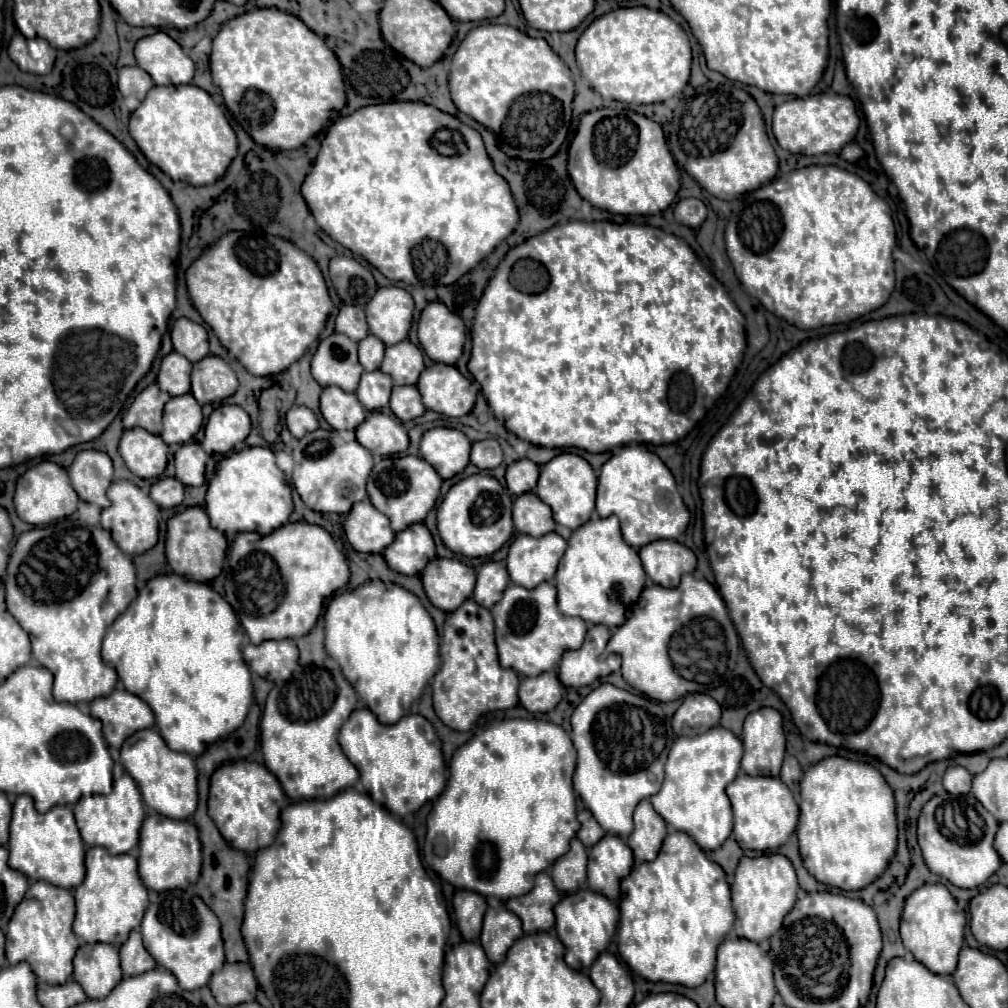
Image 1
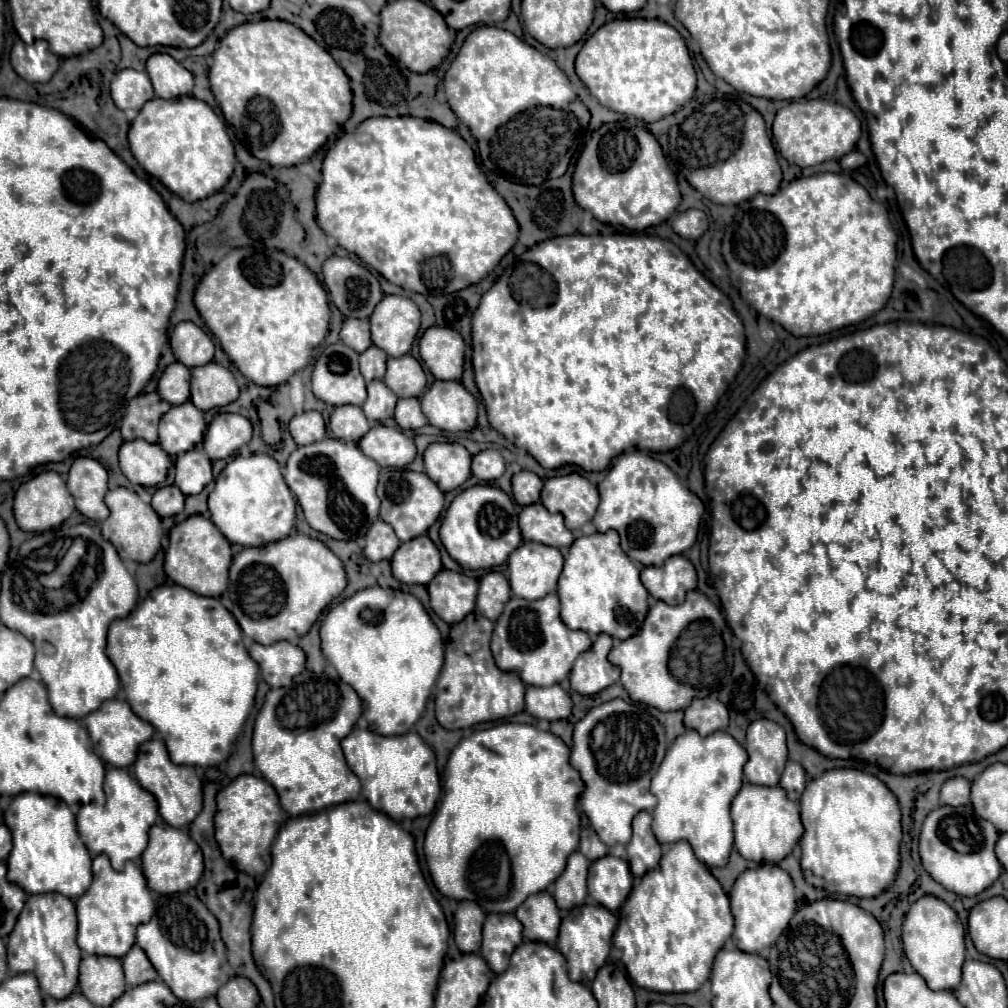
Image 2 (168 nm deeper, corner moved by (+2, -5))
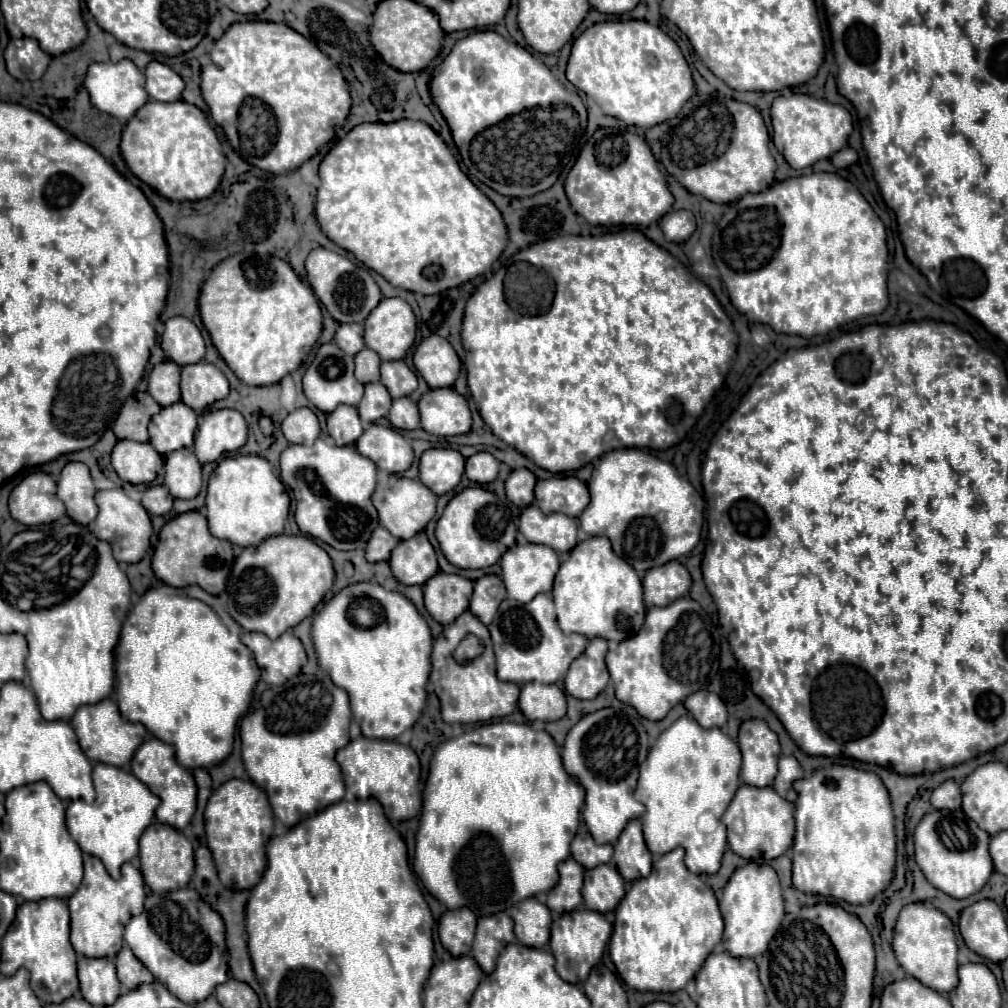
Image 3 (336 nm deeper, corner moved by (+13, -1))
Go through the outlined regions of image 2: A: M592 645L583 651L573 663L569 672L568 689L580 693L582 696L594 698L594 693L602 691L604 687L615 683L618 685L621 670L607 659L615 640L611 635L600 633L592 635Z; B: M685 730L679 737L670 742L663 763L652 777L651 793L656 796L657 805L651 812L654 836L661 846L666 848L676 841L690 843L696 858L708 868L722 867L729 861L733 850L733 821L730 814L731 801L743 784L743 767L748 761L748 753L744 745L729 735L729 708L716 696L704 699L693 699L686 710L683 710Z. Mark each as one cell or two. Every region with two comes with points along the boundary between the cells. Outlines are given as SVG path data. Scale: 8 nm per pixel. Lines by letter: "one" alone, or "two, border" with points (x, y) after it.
A: one
B: two, border (685, 730), (693, 729), (700, 735), (709, 734), (714, 730), (726, 730)

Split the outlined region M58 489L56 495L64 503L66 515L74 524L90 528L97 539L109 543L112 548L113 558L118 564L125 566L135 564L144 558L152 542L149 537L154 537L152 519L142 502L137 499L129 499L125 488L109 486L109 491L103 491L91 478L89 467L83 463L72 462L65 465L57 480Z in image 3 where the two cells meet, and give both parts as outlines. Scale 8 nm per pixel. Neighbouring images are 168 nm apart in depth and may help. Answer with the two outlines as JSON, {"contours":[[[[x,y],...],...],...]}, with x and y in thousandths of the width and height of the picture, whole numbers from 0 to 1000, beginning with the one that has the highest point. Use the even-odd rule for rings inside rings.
{"contours":[[[[71,458],[64,461],[57,476],[56,491],[63,499],[65,511],[73,520],[88,523],[96,514],[97,504],[93,493],[98,483],[90,474],[88,463]]],[[[110,482],[107,484],[108,487],[102,487],[101,484],[98,484],[94,490],[93,496],[96,500],[97,510],[88,522],[89,527],[96,535],[108,539],[112,554],[117,557],[117,560],[121,562],[134,560],[143,554],[151,542],[151,538],[148,539],[148,533],[153,533],[151,515],[138,495],[132,497],[124,491],[126,485]]]]}

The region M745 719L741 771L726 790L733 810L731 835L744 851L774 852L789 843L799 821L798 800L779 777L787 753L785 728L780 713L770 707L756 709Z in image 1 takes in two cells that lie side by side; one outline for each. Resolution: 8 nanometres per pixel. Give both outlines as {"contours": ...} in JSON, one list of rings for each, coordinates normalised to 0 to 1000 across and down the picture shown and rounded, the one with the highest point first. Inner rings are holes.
{"contours":[[[[757,701],[740,709],[739,713],[735,729],[737,737],[735,765],[742,769],[748,769],[748,771],[756,769],[773,771],[781,747],[776,710],[768,702]]],[[[733,765],[721,780],[721,792],[727,804],[727,831],[736,843],[768,845],[787,831],[793,814],[793,797],[786,785],[774,774],[764,769],[742,769]]]]}

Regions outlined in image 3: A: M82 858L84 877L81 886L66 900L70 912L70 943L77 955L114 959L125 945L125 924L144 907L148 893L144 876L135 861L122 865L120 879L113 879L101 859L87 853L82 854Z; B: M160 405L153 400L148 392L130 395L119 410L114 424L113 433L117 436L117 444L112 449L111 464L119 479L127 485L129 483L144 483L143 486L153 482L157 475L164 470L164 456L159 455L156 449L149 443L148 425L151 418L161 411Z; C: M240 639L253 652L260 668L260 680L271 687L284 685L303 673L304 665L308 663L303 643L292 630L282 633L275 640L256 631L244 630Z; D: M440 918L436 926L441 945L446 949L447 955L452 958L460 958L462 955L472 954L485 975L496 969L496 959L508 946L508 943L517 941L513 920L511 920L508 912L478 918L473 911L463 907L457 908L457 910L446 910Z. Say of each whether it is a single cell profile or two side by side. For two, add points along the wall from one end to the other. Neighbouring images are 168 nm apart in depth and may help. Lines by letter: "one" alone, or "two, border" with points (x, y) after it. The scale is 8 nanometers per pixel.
A: one
B: two, border (118, 440), (130, 439), (147, 442)
C: one
D: two, border (478, 918), (471, 944), (472, 953)

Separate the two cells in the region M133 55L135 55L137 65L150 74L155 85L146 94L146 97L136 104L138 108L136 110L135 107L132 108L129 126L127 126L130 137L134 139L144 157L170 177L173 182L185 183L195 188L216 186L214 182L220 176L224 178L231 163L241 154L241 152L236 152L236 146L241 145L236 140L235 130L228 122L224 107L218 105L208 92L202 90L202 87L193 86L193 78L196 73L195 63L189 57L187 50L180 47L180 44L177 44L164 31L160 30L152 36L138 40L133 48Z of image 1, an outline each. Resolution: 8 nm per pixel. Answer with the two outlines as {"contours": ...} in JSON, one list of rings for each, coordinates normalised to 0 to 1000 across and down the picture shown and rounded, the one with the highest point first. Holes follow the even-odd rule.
{"contours":[[[[155,32],[137,40],[132,55],[136,64],[149,73],[154,84],[177,85],[191,82],[194,66],[186,50],[168,34]]],[[[191,82],[177,85],[157,85],[153,84],[148,89],[145,96],[137,101],[137,107],[131,107],[128,116],[128,132],[133,138],[137,148],[141,150],[143,156],[152,164],[156,165],[159,170],[169,176],[172,181],[180,181],[190,184],[193,187],[203,187],[205,185],[214,185],[212,181],[222,177],[225,168],[233,160],[239,151],[234,151],[234,145],[238,146],[235,141],[233,129],[226,121],[222,106],[216,104],[206,91],[191,85]]]]}

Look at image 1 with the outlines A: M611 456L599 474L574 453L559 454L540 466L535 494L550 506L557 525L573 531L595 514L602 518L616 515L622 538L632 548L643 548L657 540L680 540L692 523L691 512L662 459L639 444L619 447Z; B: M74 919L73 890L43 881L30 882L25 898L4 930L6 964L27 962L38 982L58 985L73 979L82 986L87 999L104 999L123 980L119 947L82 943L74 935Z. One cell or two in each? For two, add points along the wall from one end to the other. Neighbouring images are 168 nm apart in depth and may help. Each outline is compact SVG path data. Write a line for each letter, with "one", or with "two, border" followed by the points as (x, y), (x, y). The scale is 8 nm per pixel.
A: two, border (598, 474), (596, 477), (596, 495), (594, 500), (594, 510), (596, 513)
B: two, border (82, 943), (75, 951), (72, 959), (73, 978)

